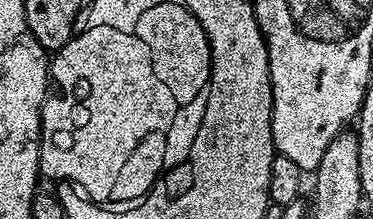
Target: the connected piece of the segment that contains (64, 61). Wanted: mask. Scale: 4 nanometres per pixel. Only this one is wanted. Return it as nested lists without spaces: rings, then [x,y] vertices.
[[[89,24],[86,29],[82,29],[61,49],[55,50],[50,61],[50,81],[54,86],[54,92],[45,100],[40,112],[40,172],[45,178],[49,177],[49,182],[52,183],[60,179],[75,179],[75,181],[88,181],[88,185],[92,185],[92,181],[100,181],[100,185],[104,185],[104,181],[108,181],[108,177],[116,177],[116,161],[124,161],[124,153],[128,153],[128,149],[132,149],[132,141],[136,141],[136,137],[144,137],[144,133],[150,129],[168,124],[169,118],[172,117],[173,103],[168,89],[165,89],[160,81],[156,81],[156,77],[152,75],[144,45],[135,41],[127,28],[96,27]]]

